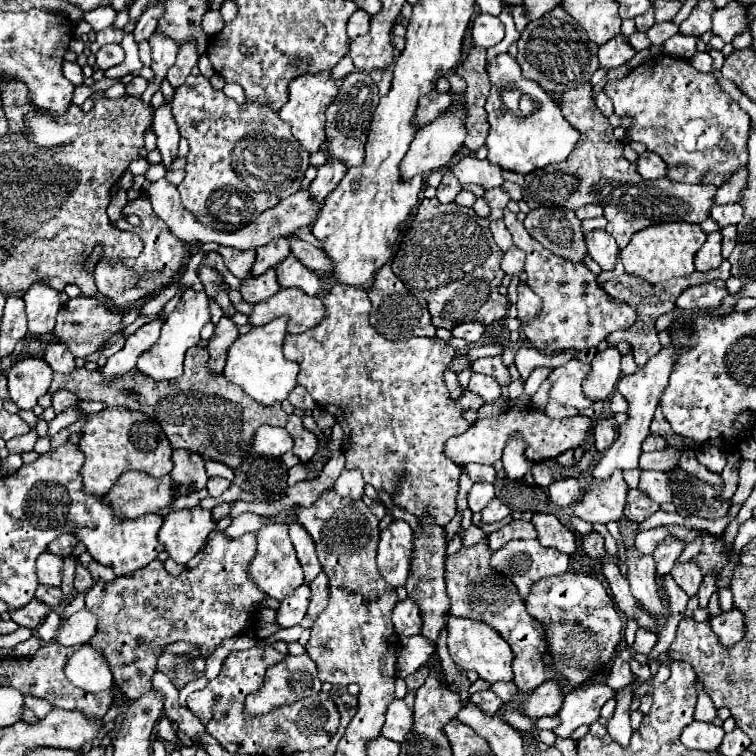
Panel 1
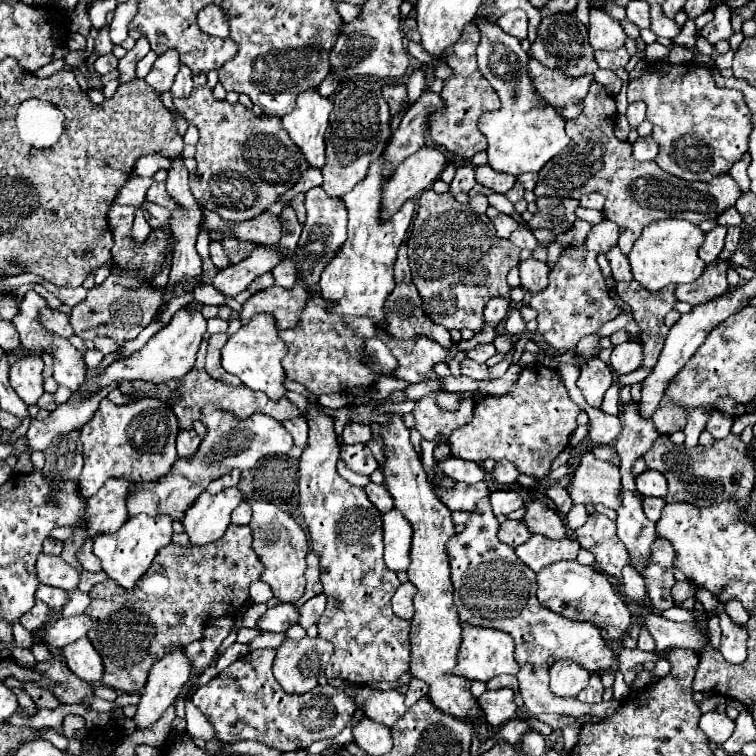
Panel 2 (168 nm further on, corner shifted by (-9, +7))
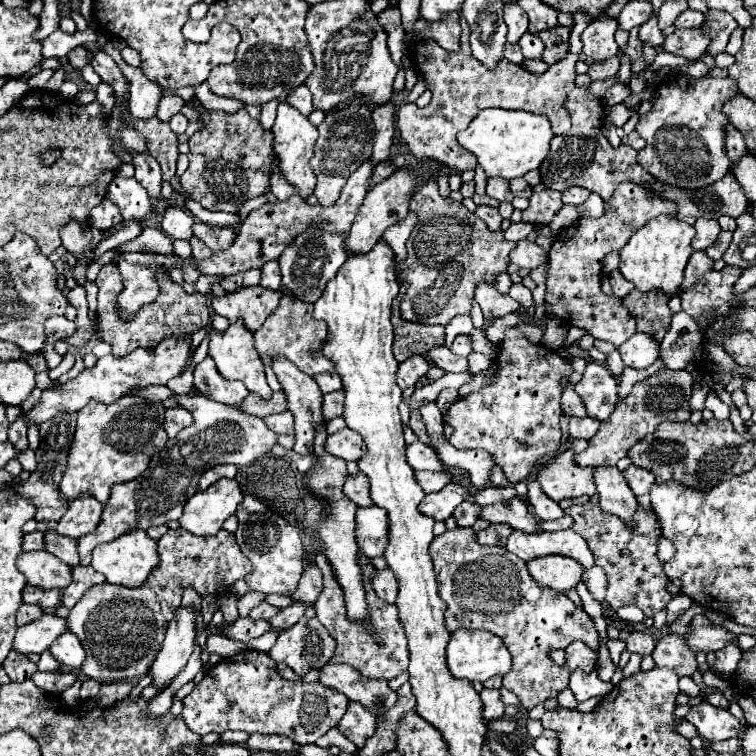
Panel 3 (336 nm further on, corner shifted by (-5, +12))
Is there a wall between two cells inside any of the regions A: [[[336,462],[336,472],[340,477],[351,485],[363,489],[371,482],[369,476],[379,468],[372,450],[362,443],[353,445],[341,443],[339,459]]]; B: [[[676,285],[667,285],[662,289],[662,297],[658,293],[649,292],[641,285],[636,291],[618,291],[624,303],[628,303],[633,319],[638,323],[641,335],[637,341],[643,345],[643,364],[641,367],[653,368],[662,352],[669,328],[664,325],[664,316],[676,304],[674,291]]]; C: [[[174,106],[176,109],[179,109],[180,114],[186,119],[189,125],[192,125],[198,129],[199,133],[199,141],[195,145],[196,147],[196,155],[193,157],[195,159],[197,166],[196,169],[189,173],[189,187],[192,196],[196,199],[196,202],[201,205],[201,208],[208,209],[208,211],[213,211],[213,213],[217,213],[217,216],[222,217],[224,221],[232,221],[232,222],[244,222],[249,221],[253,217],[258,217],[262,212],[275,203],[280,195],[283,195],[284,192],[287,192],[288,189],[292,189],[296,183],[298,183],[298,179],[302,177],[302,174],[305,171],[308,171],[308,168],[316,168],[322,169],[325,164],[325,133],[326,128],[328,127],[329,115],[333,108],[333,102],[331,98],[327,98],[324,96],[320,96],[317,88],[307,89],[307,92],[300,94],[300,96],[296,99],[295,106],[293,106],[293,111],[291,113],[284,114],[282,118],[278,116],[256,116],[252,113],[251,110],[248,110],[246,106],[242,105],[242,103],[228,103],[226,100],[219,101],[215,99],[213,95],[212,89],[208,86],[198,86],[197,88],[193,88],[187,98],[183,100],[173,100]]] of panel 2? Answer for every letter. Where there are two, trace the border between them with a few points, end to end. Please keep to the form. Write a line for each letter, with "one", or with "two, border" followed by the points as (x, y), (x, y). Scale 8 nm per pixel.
A: two, border (339, 459), (354, 473), (368, 476)
B: one
C: two, border (281, 118), (280, 124), (291, 141), (303, 154), (309, 167)

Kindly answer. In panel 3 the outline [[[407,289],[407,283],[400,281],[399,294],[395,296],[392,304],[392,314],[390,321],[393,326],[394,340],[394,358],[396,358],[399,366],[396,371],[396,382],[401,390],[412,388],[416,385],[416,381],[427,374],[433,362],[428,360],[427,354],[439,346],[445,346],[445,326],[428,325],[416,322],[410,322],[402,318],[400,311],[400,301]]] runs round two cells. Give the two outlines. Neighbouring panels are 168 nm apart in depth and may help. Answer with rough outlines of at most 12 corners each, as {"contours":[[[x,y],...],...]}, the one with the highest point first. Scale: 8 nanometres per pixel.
{"contours":[[[400,281],[392,304],[394,358],[398,363],[445,346],[445,326],[402,318]],[[423,355],[399,363],[396,382],[412,388],[433,362]]]}

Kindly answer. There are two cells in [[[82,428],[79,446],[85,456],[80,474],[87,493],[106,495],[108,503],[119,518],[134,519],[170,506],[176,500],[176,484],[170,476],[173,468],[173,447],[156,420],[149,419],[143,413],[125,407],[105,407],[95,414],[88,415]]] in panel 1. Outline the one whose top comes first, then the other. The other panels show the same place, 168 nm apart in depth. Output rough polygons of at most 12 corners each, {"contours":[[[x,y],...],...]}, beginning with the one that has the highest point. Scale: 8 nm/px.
{"contours":[[[125,407],[88,415],[79,446],[87,493],[130,470],[170,474],[156,420]],[[130,470],[106,497],[119,518],[171,507],[176,484]]]}

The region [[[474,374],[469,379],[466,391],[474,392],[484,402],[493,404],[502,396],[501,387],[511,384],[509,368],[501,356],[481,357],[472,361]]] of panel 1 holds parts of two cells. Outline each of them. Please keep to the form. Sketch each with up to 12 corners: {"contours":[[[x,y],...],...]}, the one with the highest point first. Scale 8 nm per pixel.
{"contours":[[[501,356],[472,361],[474,373],[492,376],[500,386],[511,384]],[[474,373],[466,391],[493,404],[502,396],[495,378]]]}

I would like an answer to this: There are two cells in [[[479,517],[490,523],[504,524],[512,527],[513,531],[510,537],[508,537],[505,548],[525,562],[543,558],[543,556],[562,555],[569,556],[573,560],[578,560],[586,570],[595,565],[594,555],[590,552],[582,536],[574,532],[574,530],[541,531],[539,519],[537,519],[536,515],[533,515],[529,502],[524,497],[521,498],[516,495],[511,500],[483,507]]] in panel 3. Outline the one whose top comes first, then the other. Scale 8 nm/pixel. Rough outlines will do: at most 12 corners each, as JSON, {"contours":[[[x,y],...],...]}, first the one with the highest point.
{"contours":[[[526,498],[483,507],[479,517],[513,531],[541,531]],[[571,529],[512,531],[505,548],[525,562],[562,555],[586,570],[595,565]]]}

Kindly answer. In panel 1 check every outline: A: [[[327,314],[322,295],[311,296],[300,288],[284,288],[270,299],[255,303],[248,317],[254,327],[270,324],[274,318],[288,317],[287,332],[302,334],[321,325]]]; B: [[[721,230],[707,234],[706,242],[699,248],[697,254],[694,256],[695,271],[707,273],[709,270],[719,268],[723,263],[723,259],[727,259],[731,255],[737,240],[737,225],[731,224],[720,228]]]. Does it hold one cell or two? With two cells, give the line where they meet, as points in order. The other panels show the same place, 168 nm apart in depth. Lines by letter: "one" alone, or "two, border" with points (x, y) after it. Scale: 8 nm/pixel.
A: one
B: two, border (720, 231), (720, 254), (724, 258)

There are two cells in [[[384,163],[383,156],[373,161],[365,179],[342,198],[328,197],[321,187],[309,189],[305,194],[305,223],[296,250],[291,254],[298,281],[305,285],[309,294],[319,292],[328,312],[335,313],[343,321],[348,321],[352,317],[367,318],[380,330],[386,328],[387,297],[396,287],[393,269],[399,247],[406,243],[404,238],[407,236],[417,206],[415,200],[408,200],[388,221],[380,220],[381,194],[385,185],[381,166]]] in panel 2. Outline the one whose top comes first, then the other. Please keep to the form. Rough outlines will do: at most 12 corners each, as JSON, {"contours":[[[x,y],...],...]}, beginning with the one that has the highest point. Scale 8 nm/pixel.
{"contours":[[[383,156],[342,197],[347,238],[320,276],[328,312],[386,328],[417,206],[380,220]],[[305,194],[291,254],[309,294],[347,238],[342,198]]]}

